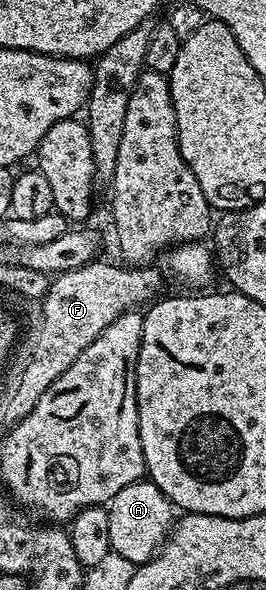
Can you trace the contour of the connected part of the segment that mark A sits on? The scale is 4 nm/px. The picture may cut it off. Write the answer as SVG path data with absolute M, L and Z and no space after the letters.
M147 478L139 479L134 485L126 485L107 504L110 517L110 537L108 545L111 550L117 551L126 561L134 564L142 564L152 558L168 538L174 522L174 505Z

